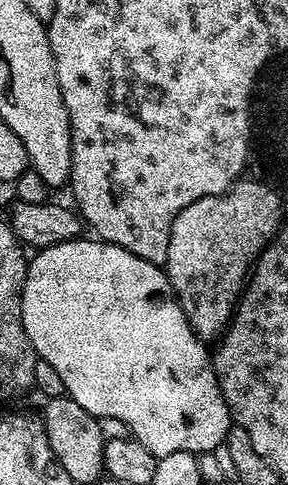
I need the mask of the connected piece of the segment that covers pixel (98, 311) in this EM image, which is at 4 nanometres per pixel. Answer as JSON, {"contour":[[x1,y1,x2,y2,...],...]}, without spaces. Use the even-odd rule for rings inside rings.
{"contour":[[77,237,65,243,56,243,52,247,39,248,33,254,36,256,31,256,28,272,24,278,22,321,37,356,45,359,50,365,54,365,54,373,62,377,62,385,67,398,78,401,78,405,82,405,86,413,96,416,101,421,117,419,122,426,128,427,127,434,137,439,142,445,146,445,146,449,150,449,152,455,159,457,189,451,191,455,200,457,203,456,203,451,212,451,215,447,223,448,224,439,234,425,234,420,228,412,224,394,220,392,220,387,216,384,213,356,204,348,207,347,205,340,200,339,194,333,186,313,181,309,180,302,176,300,176,294,172,292,165,268,155,267,150,261,142,261,142,257,134,257,134,253,113,243,103,242,96,237,84,238]]}

